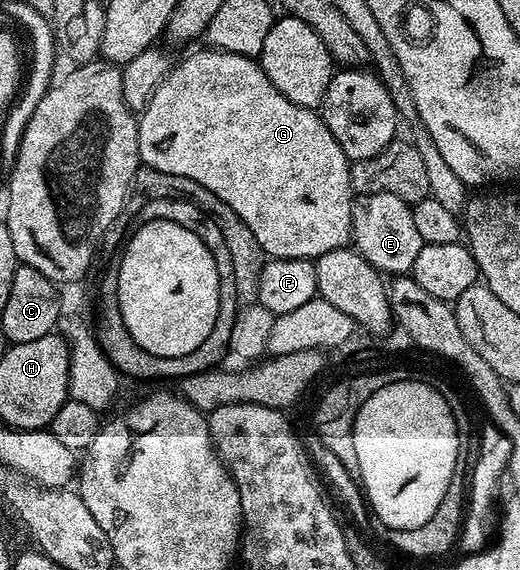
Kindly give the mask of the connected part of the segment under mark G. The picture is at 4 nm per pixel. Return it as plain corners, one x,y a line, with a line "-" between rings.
204,48
198,53
191,54
190,57
183,58
178,65
176,62
170,68
168,77
163,79
163,83
159,83
155,95
151,95
151,103
147,103
145,110
140,113
137,130
141,163
155,167
155,171
167,171
167,175
187,175
187,179
195,179
195,183
203,183
203,187
207,187
211,195
219,195
219,199
223,199
223,203
227,203
227,207
231,207
231,211
235,211
235,215
239,215
239,219
243,219
243,223
251,227
255,239
259,239
259,247
263,247
263,251
270,258
316,259
327,255
327,251
346,248
353,235
355,194
349,178
351,162
339,147
335,135
331,135
324,120
314,110
304,109
291,103
291,99
287,99
287,95
283,95
275,87
275,83
271,83
271,79
267,79
267,75
254,58
235,55
222,49

